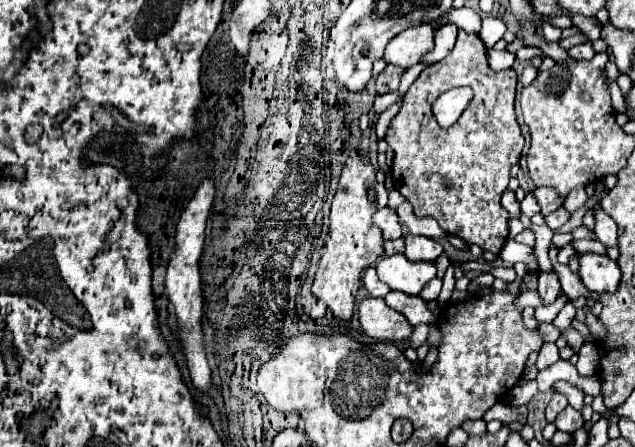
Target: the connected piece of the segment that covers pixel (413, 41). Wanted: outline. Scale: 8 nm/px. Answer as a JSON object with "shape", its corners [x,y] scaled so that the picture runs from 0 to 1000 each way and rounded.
{"shape":[[[677,54],[652,58],[649,67],[636,67],[627,76],[605,112],[605,134],[611,143],[624,143],[630,152],[646,152],[658,143],[674,112],[680,112],[683,63]]]}

